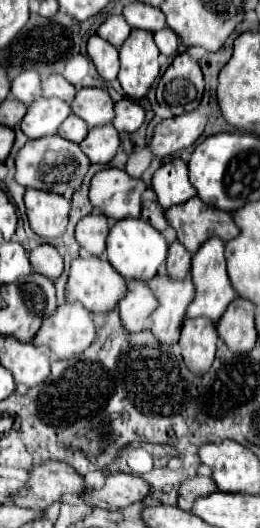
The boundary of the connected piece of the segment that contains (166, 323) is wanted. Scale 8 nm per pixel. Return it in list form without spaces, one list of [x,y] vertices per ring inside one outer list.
[[[155,275],[149,281],[149,287],[159,301],[159,307],[149,317],[149,331],[157,337],[159,343],[173,345],[179,341],[185,311],[195,297],[193,281],[171,281],[167,275]]]

